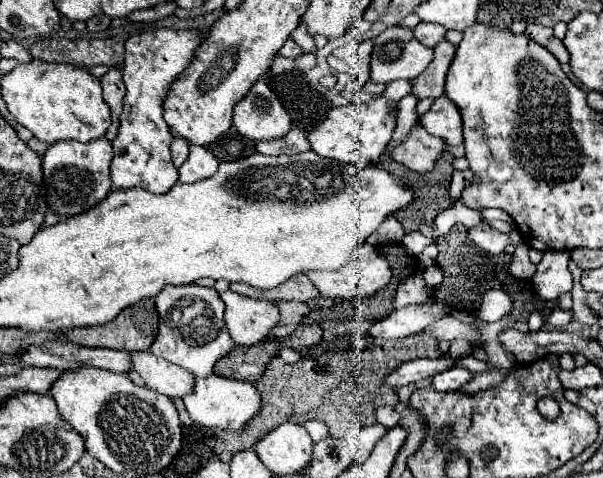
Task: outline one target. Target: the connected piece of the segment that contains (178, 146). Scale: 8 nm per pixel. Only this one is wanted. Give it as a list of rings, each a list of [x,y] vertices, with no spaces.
[[[174,137],[170,149],[172,149],[174,167],[180,167],[186,161],[186,157],[188,157],[188,143],[184,139],[180,139],[180,137]]]

